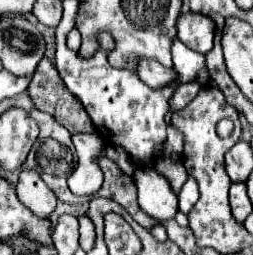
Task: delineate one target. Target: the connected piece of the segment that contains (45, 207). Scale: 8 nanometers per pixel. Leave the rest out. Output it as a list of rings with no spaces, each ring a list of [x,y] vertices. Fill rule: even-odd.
[[[21,176],[17,184],[19,200],[31,208],[31,212],[39,218],[47,218],[55,210],[55,194],[53,190],[41,180],[41,176]]]

